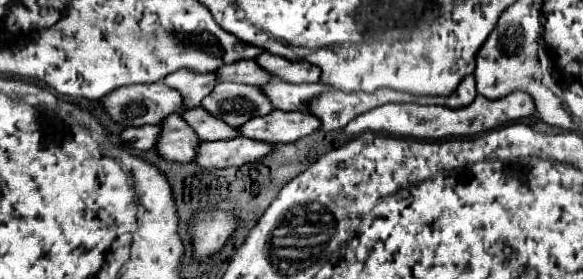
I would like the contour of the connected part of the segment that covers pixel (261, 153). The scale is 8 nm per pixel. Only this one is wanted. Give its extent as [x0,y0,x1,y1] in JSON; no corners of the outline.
[197,136,273,168]

